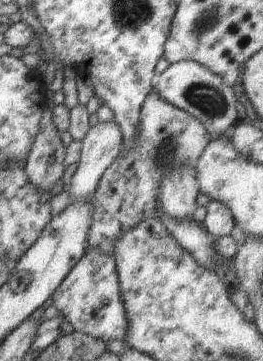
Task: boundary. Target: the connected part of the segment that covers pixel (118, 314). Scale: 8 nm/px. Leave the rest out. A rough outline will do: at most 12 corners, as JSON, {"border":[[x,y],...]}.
{"border":[[89,248],[51,296],[75,332],[128,330],[117,266]]}

